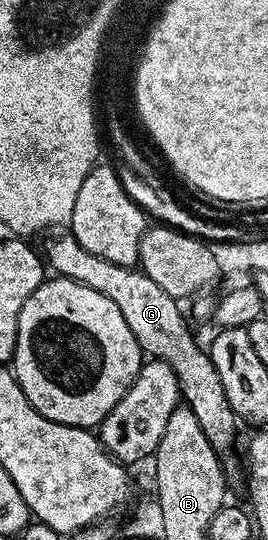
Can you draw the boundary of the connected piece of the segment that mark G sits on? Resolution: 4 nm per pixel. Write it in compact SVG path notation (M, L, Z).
M57 232L45 242L43 258L48 269L54 275L70 278L87 288L95 288L95 292L103 292L119 312L123 312L123 320L127 320L127 328L135 336L142 355L150 359L161 359L174 370L178 378L180 397L184 405L195 412L195 420L199 420L199 428L203 428L203 436L215 448L215 452L223 459L226 475L233 476L237 470L237 458L233 455L233 445L237 442L237 413L227 400L227 392L223 392L223 380L219 380L219 372L215 372L215 364L204 349L197 347L197 342L189 332L189 326L181 315L178 299L172 298L144 270L132 266L111 264L111 260L103 260L103 256L95 256L95 252L87 252L79 240L71 232Z

